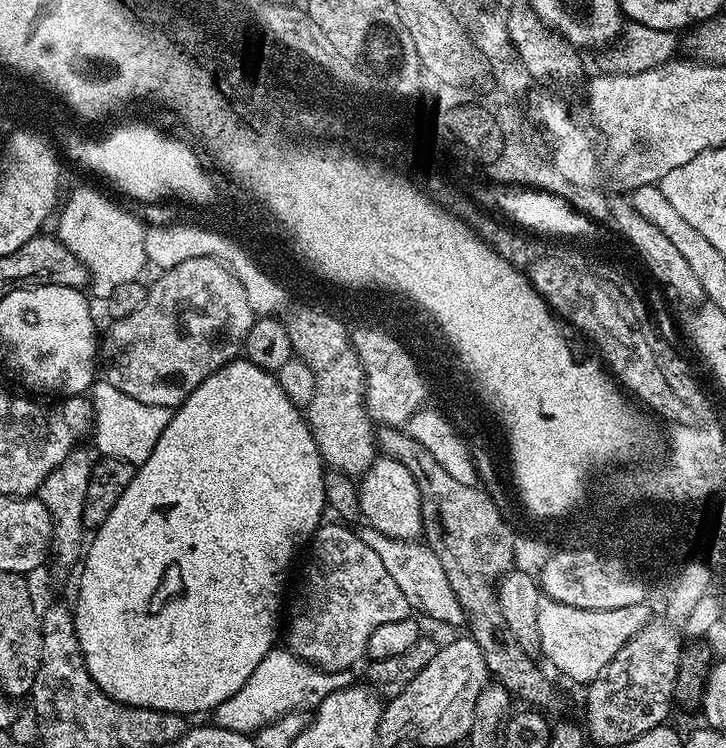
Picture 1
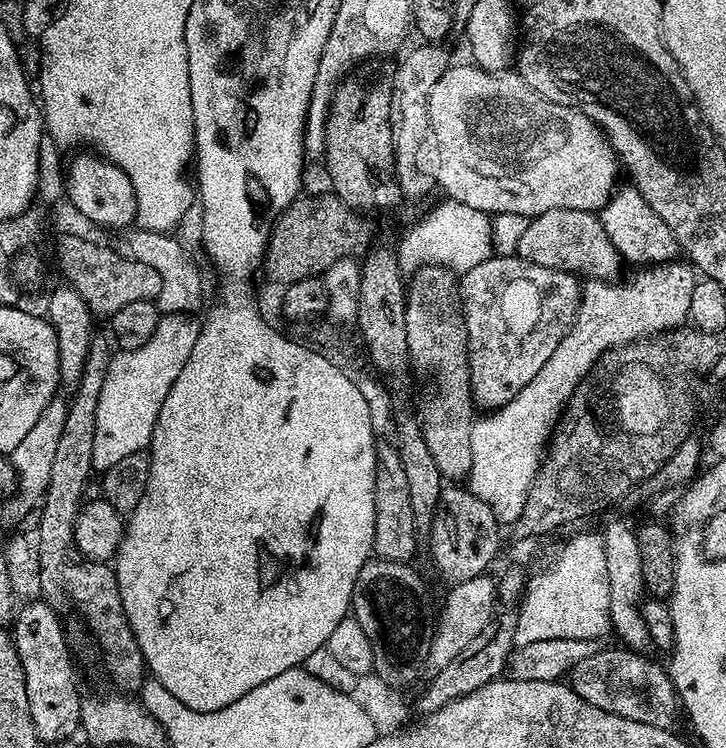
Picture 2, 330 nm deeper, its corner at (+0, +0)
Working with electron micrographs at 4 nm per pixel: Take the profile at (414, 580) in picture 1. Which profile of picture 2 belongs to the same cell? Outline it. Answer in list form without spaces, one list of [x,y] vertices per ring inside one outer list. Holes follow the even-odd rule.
[[[627,647],[612,648],[609,652],[599,650],[592,657],[583,658],[570,669],[570,686],[580,695],[586,703],[600,707],[610,714],[621,715],[622,718],[630,718],[637,722],[646,722],[647,725],[671,729],[676,720],[676,708],[678,712],[678,697],[676,688],[668,676],[668,669],[663,663],[655,664],[652,660],[640,656],[639,651],[629,650]]]

